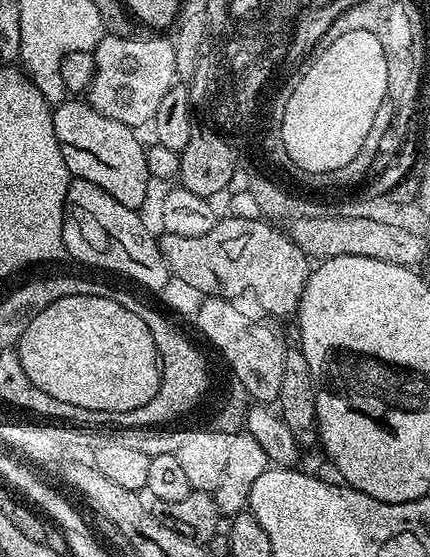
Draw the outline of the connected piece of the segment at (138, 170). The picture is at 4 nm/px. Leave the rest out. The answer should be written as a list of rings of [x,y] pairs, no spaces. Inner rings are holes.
[[[64,99],[60,105],[53,109],[53,131],[57,135],[57,143],[61,147],[61,155],[65,159],[65,167],[71,172],[72,178],[88,181],[101,191],[113,195],[117,203],[136,211],[142,210],[142,205],[147,201],[147,184],[152,184],[153,178],[149,175],[149,167],[145,167],[147,154],[144,142],[139,142],[139,137],[134,128],[117,119],[109,119],[109,115],[101,115],[88,105],[83,99]]]

